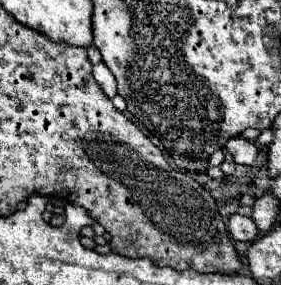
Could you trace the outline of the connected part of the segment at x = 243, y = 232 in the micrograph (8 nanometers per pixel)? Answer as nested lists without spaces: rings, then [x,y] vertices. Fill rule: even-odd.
[[[239,213],[231,215],[231,219],[229,219],[229,231],[231,231],[231,235],[233,235],[235,241],[249,241],[251,243],[251,241],[255,241],[259,237],[257,225],[249,217],[243,217]]]

